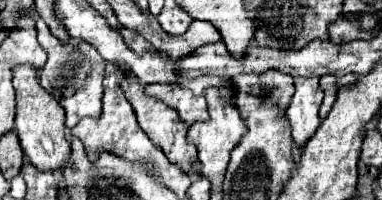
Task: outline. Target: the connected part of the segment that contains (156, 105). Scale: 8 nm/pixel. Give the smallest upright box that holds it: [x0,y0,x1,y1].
[120,79,198,175]

